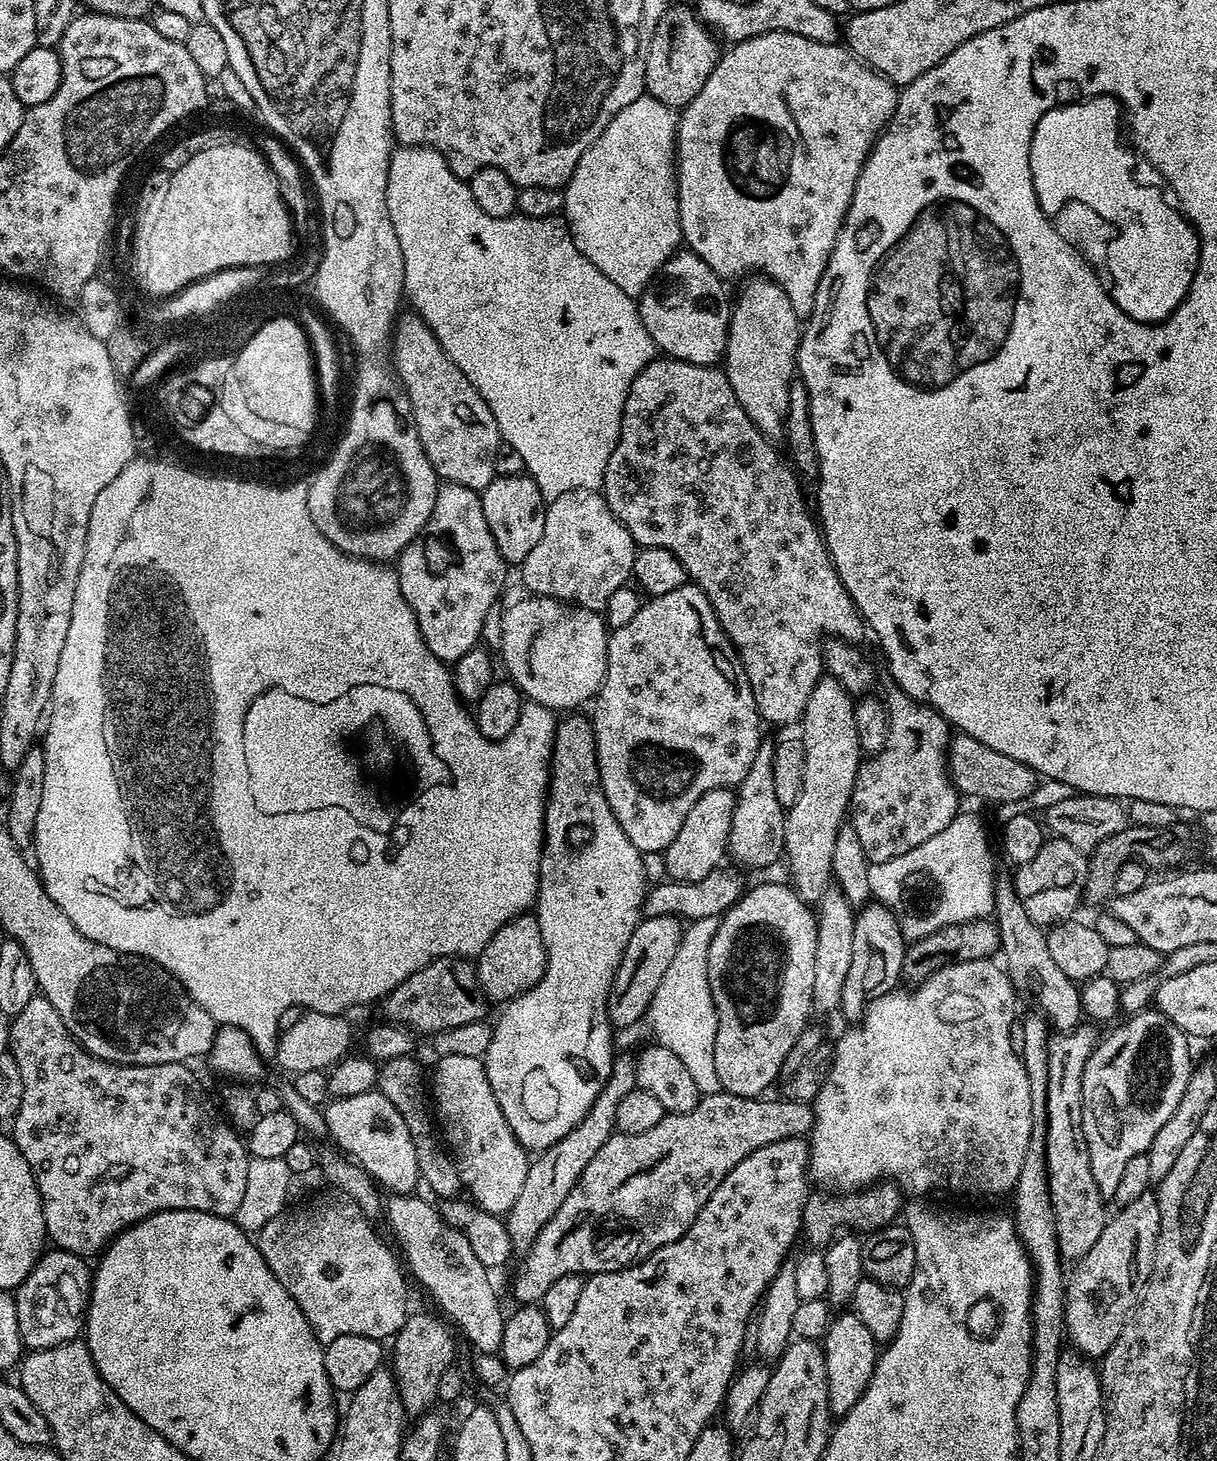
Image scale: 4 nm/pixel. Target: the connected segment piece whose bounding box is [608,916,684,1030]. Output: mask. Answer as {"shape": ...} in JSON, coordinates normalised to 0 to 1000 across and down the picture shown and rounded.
{"shape":[[[529,627],[523,633],[521,639],[518,639],[518,645],[514,645],[511,658],[500,681],[500,698],[504,704],[509,705],[528,698],[534,683],[537,683],[537,678],[541,678],[547,667],[561,639],[560,630],[555,627]]]}

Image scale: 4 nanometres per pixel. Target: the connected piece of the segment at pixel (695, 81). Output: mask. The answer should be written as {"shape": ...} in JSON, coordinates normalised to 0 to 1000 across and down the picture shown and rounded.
{"shape":[[[553,2],[550,4],[537,21],[537,26],[534,26],[534,31],[531,37],[529,59],[532,65],[541,67],[545,71],[554,75],[562,75],[569,69],[570,64],[574,64],[574,62],[577,62],[577,59],[580,59],[580,53],[583,53],[587,45],[592,42],[593,33],[591,33],[588,29],[590,29],[589,25],[583,21],[578,14],[569,6],[568,8],[562,3]]]}

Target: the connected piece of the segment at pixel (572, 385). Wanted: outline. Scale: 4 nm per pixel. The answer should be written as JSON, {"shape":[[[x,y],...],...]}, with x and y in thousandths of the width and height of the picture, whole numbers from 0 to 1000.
{"shape":[[[329,100],[323,103],[319,117],[319,146],[324,160],[327,160],[327,166],[330,168],[332,198],[334,205],[339,205],[342,210],[339,211],[341,216],[351,220],[365,242],[371,245],[373,251],[376,251],[376,253],[380,253],[380,256],[383,256],[383,259],[386,259],[393,270],[396,270],[409,289],[412,302],[422,305],[422,308],[429,311],[433,325],[440,329],[448,343],[453,344],[459,341],[459,338],[476,334],[495,335],[498,316],[501,316],[501,311],[505,311],[505,305],[509,302],[514,270],[523,257],[541,244],[539,235],[534,229],[531,229],[531,223],[528,223],[523,206],[508,198],[508,196],[505,196],[505,193],[501,193],[501,190],[498,190],[498,188],[495,188],[488,179],[477,173],[475,168],[472,168],[470,161],[467,159],[466,153],[459,147],[434,149],[422,146],[416,149],[403,149],[403,146],[399,146],[399,144],[389,138],[389,133],[384,125],[373,120],[366,108],[357,101]]]}

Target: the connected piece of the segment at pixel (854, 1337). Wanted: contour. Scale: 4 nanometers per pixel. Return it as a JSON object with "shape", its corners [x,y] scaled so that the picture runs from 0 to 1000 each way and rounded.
{"shape":[[[699,897],[684,900],[684,907],[677,914],[675,922],[679,930],[679,943],[680,944],[680,964],[684,970],[692,971],[708,957],[715,949],[721,930],[721,919],[715,910]]]}

